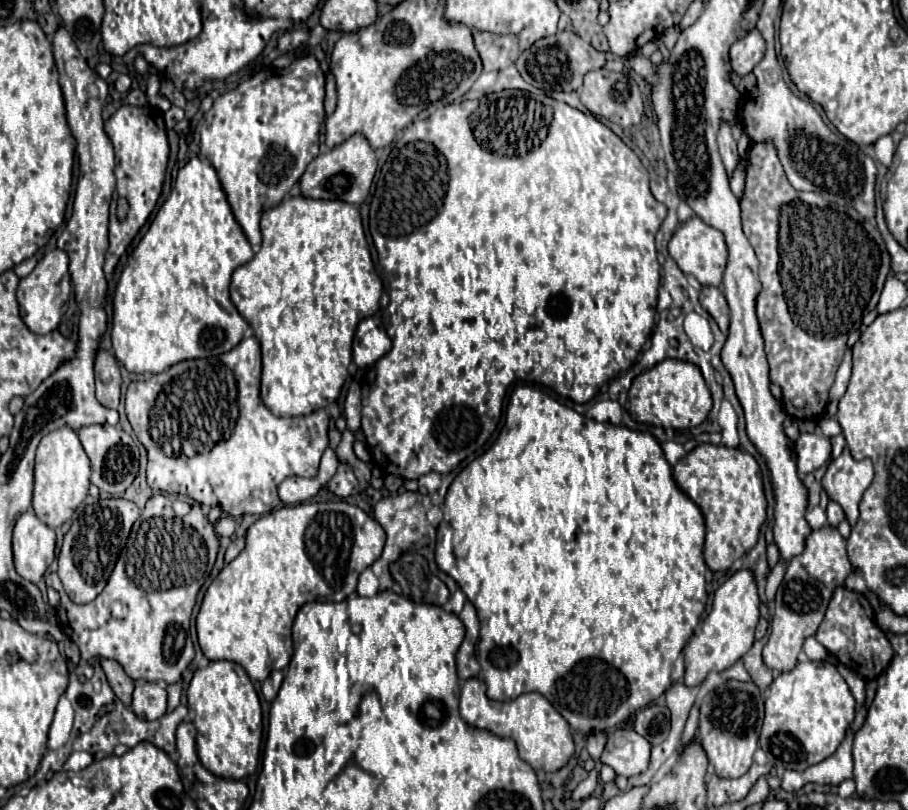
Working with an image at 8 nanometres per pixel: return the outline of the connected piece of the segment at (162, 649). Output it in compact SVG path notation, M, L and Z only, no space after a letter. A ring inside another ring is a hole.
M153 494L147 500L141 518L135 522L132 529L127 546L121 552L105 590L93 602L83 606L69 602L57 572L51 572L45 578L45 584L59 592L61 596L59 626L79 646L83 660L111 658L119 662L127 672L127 676L133 680L173 684L181 680L183 670L191 664L195 656L195 648L189 632L189 620L197 592L203 586L203 582L209 578L209 572L215 564L219 538L215 534L213 524L203 516L199 508L193 508L185 518L177 518L171 510L171 500L165 498L163 494Z

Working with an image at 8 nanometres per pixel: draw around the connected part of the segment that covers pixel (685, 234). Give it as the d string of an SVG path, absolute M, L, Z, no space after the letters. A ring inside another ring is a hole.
M691 216L691 220L683 222L669 240L669 254L677 262L677 266L685 272L695 276L703 286L719 286L725 272L727 262L727 244L719 230L707 226L699 216Z

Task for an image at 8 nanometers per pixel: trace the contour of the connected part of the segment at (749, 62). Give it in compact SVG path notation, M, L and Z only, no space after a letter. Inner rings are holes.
M757 30L747 32L745 38L741 38L739 42L735 42L731 46L731 68L735 74L745 76L749 74L757 62L763 58L765 52L765 42L761 38L761 34Z

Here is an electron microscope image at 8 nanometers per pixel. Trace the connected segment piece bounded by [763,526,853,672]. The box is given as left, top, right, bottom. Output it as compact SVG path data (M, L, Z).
M831 526L813 530L807 538L803 554L787 562L785 576L775 598L775 616L771 620L771 636L763 648L763 660L771 670L789 672L797 664L797 656L803 650L803 642L815 636L819 622L827 610L827 604L837 586L843 586L847 574L853 570L847 558L845 538Z

